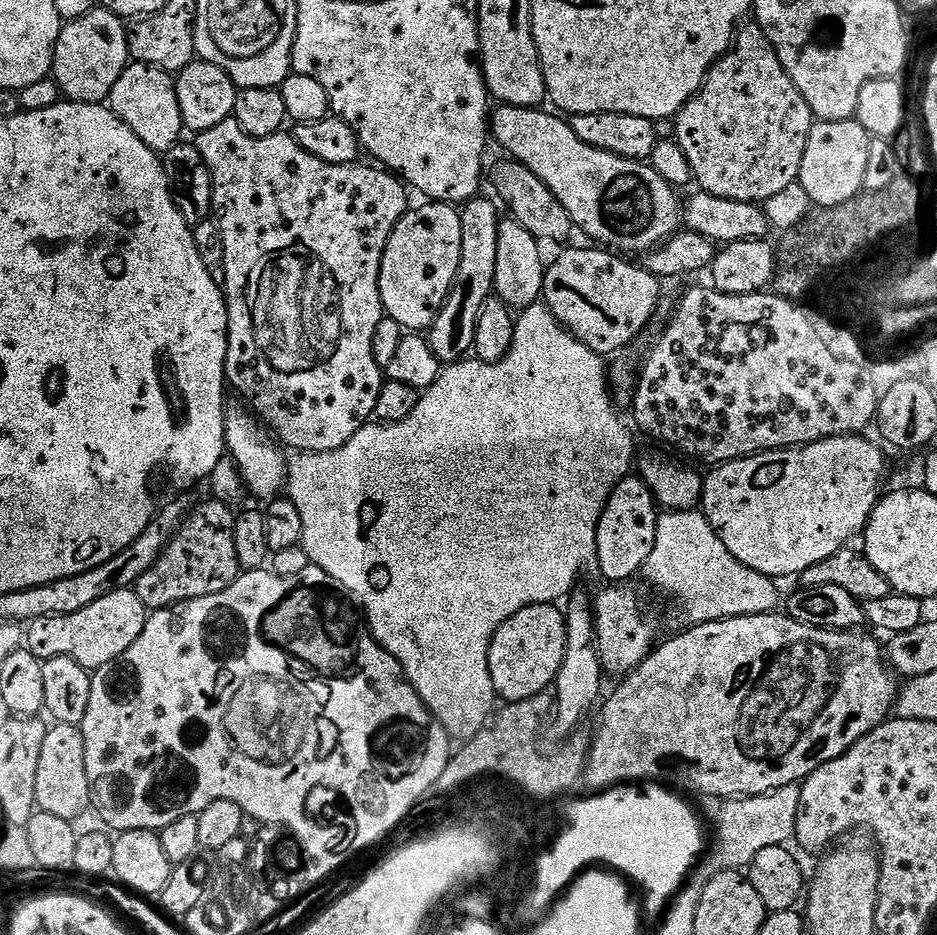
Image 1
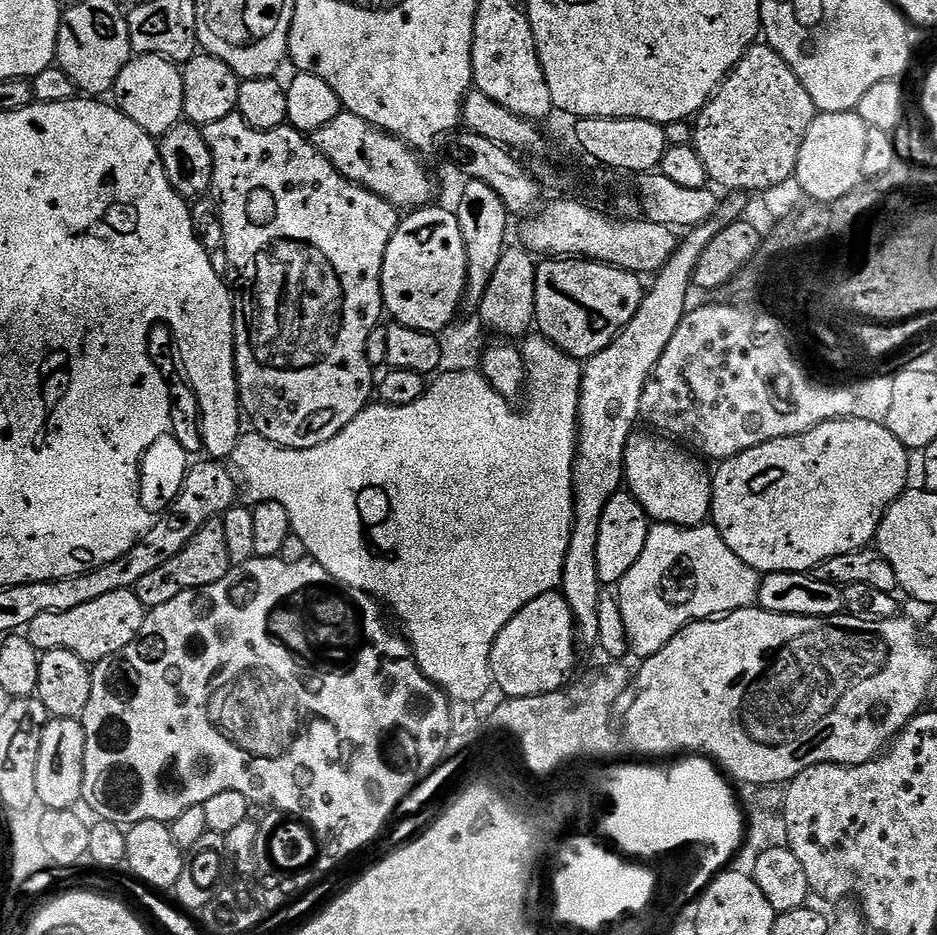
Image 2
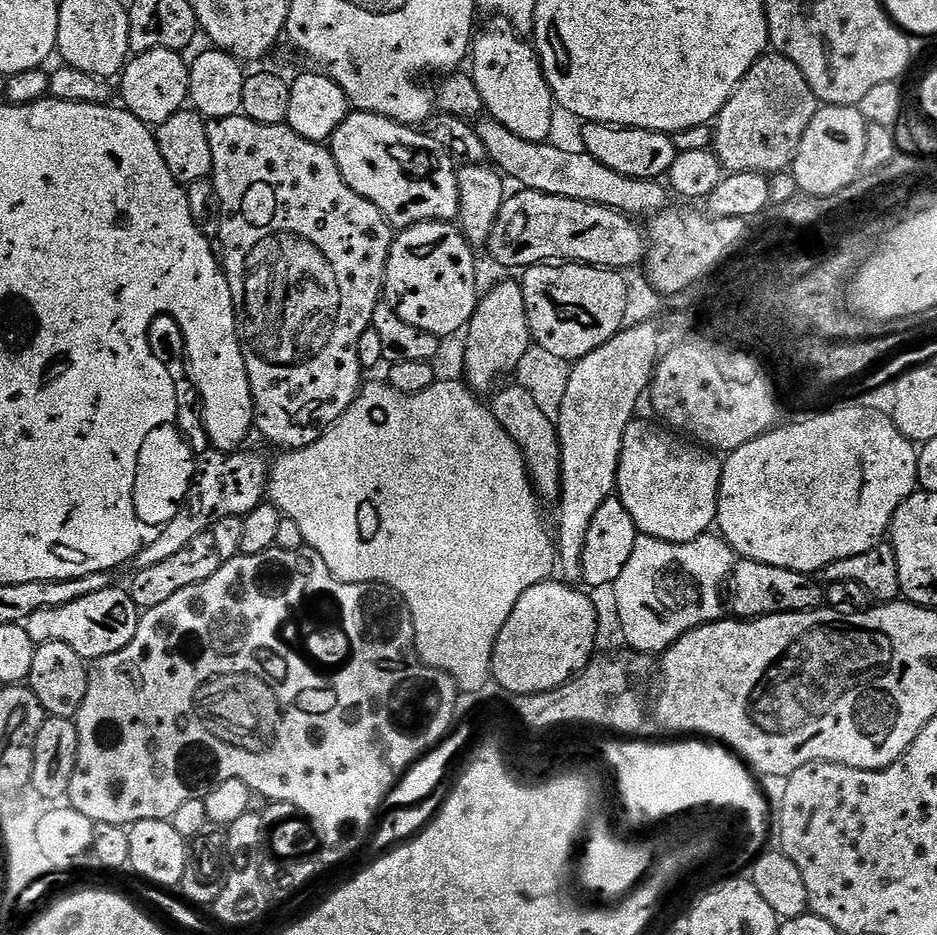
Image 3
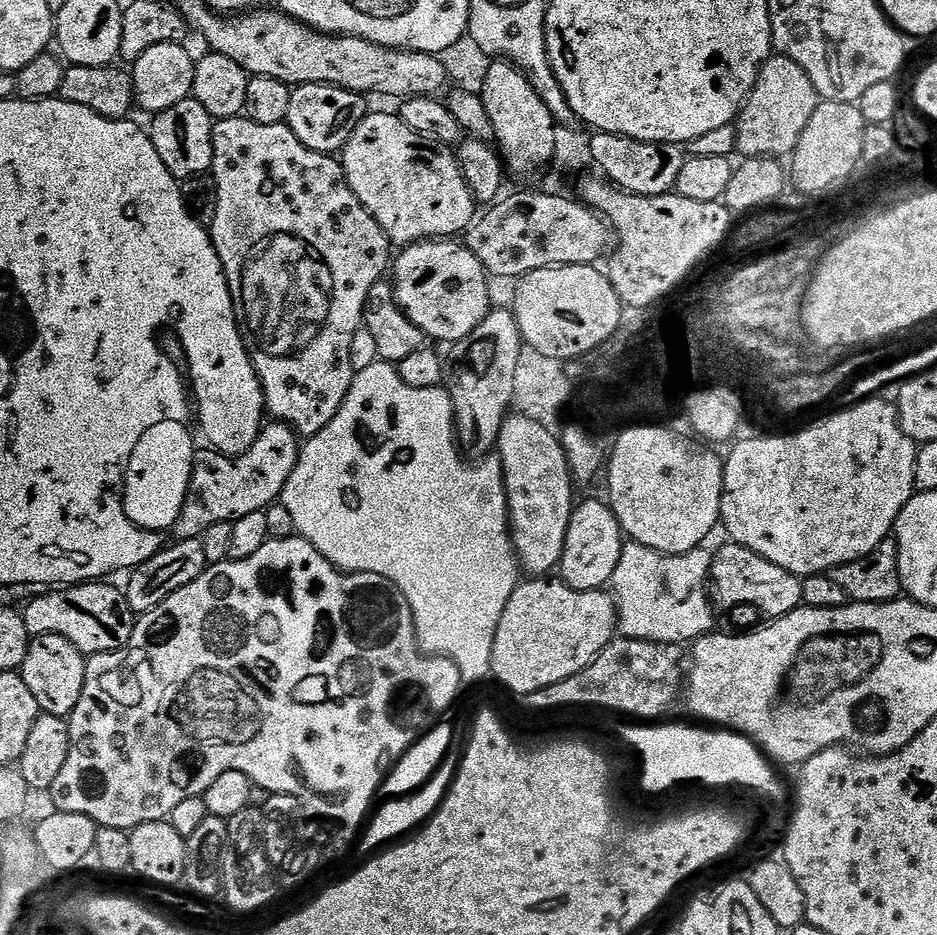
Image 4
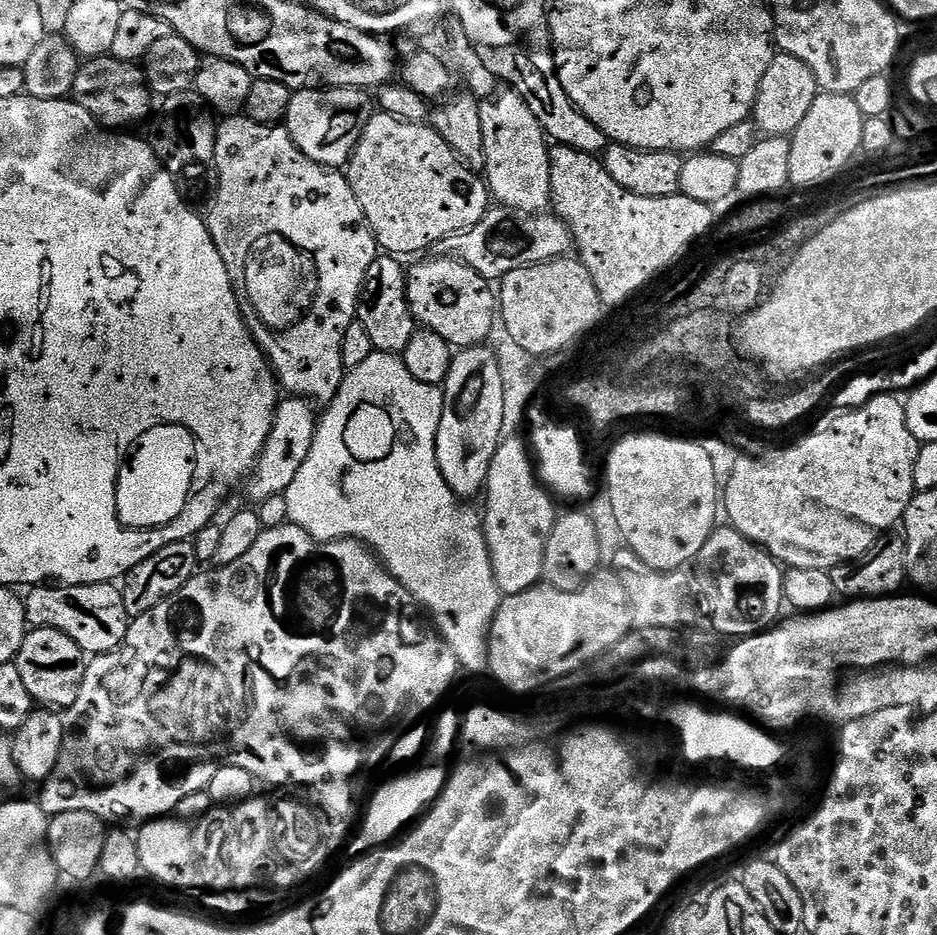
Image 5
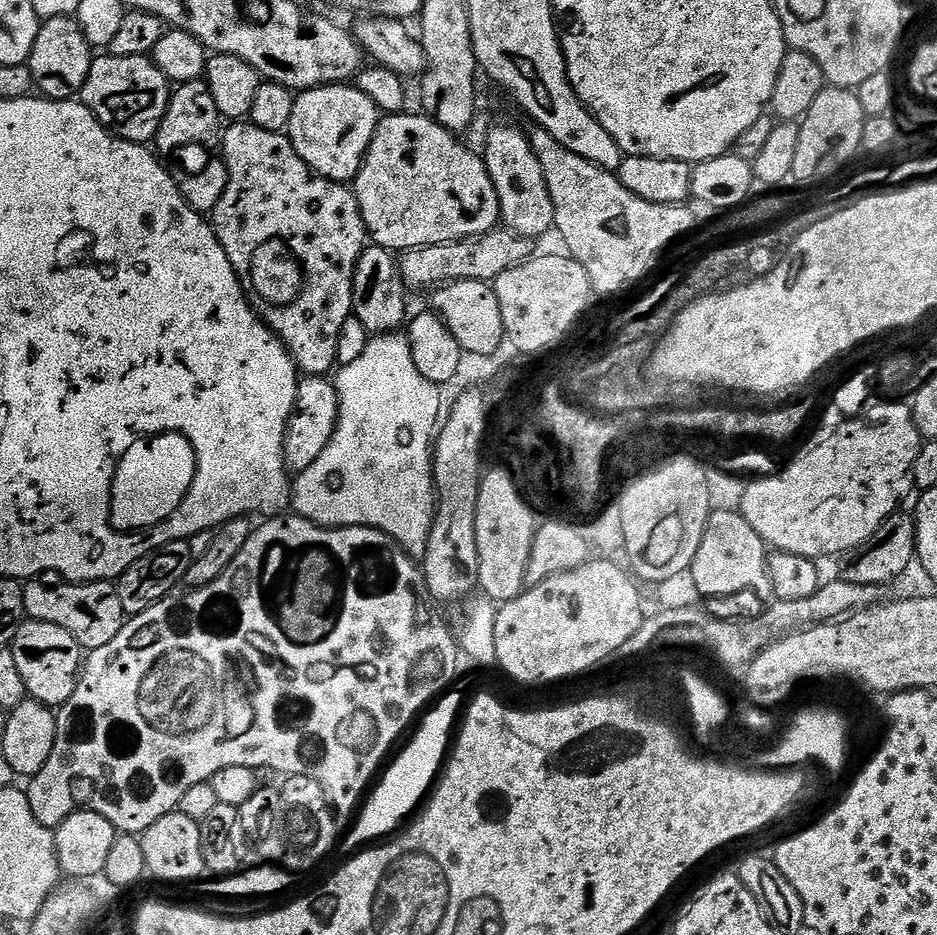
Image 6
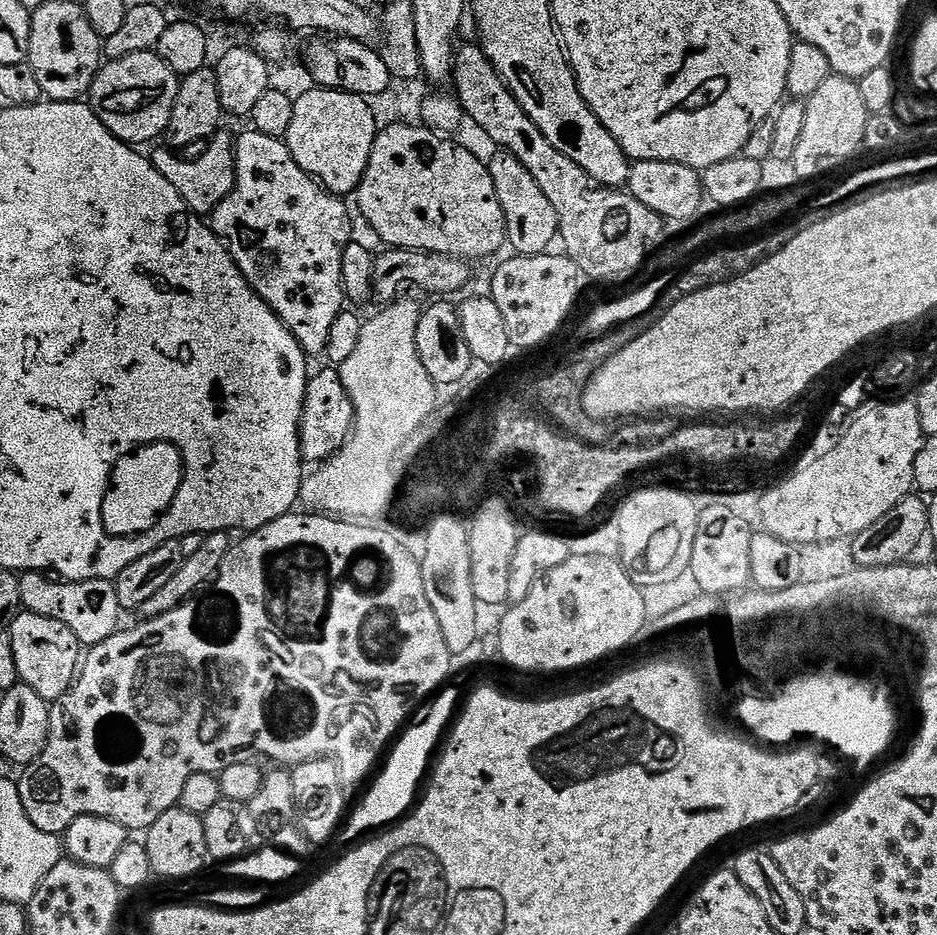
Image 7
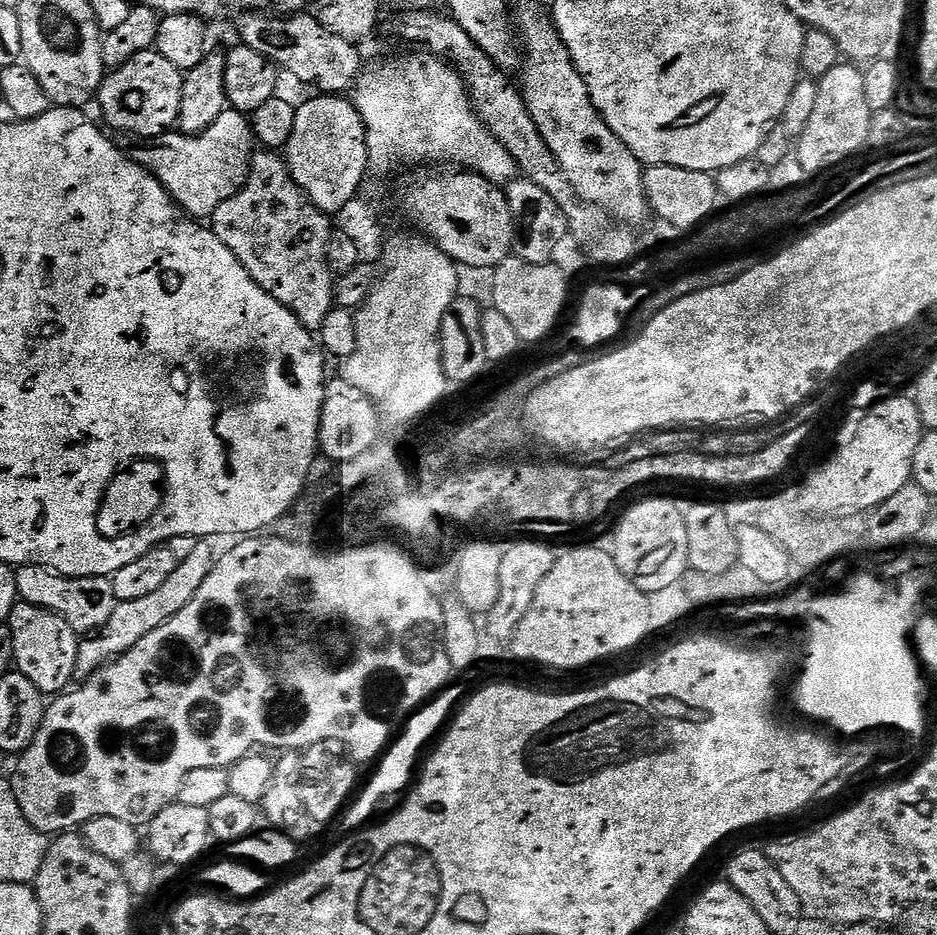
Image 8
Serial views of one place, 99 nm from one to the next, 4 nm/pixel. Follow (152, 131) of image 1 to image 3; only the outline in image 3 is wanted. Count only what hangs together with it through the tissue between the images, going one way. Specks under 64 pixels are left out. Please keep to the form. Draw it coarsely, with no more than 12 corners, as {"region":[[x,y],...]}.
{"region":[[135,53],[119,77],[124,111],[159,126],[189,103],[189,61]]}

